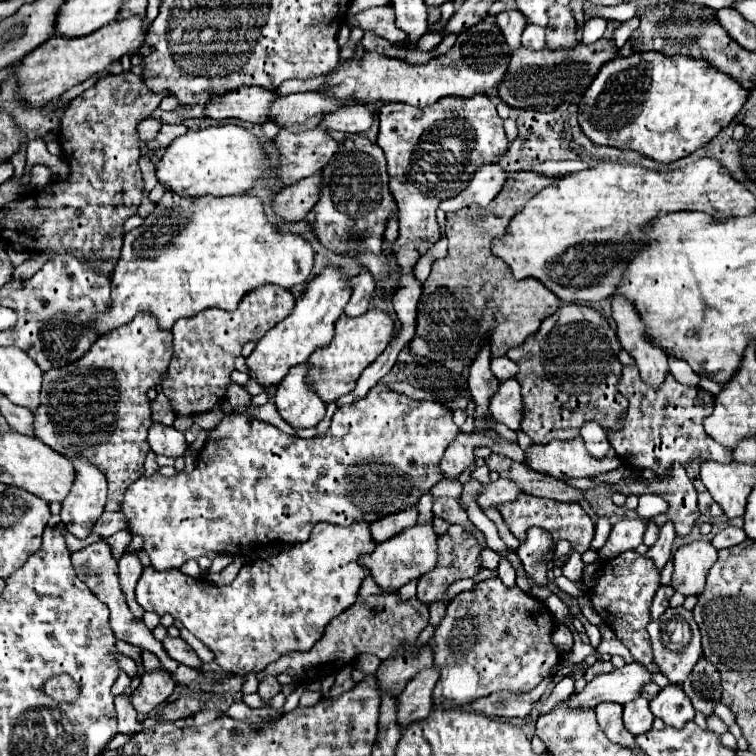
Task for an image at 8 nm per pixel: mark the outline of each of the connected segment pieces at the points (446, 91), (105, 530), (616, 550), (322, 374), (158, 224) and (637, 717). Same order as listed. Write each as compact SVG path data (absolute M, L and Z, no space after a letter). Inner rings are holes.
M481 20L475 26L471 26L469 30L463 30L457 36L457 42L451 46L451 50L443 56L437 56L433 60L429 60L427 64L409 64L405 60L395 60L395 58L387 58L387 56L379 56L377 52L369 52L363 60L351 60L351 62L341 62L333 72L331 72L331 80L323 86L325 90L331 88L329 92L335 94L337 98L345 100L349 96L355 98L355 102L405 102L411 106L431 106L435 104L439 98L443 96L463 96L463 98L471 98L475 94L491 94L499 88L499 82L503 80L503 74L507 74L507 60L511 60L511 48L507 46L503 32L499 30L499 26L491 20Z
M103 512L91 532L101 538L107 538L119 530L125 530L125 528L127 528L127 520L121 512Z
M621 518L613 530L609 540L605 542L605 546L599 550L601 560L611 560L615 556L619 556L621 552L627 550L635 550L641 542L643 542L643 534L645 534L645 520L641 518Z
M373 308L357 318L343 314L335 322L335 338L331 340L331 344L317 348L309 358L309 366L311 366L309 384L325 402L335 402L343 394L349 394L355 388L355 382L361 376L361 372L369 364L373 364L373 360L377 360L377 356L387 348L387 344L395 334L397 334L397 326L383 310Z
M167 190L155 204L153 212L141 226L133 228L121 248L113 280L111 280L111 308L93 320L97 334L107 334L135 318L137 312L147 310L157 316L163 330L171 330L179 318L189 318L205 308L235 310L239 300L261 284L277 284L287 290L303 286L313 268L313 248L303 236L277 230L263 210L257 196L199 196L187 198Z
M639 696L627 704L623 704L623 722L625 722L625 728L631 732L631 734L643 734L651 728L655 716L651 714L649 710L649 702Z

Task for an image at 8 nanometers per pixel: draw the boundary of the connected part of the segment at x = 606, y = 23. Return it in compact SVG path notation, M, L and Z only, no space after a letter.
M591 18L585 28L583 28L583 42L585 44L591 44L595 42L597 38L603 38L603 36L611 36L611 32L615 30L615 26L621 26L619 22L611 22L611 20L605 20L605 18Z

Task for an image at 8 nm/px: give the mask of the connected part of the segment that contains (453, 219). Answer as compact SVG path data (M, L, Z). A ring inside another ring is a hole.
M513 172L503 190L489 206L471 210L471 214L447 214L449 252L443 260L435 260L431 274L423 284L423 296L417 310L417 330L409 348L417 356L445 364L453 372L461 372L479 352L479 340L491 332L491 354L505 354L509 348L521 346L545 316L553 314L561 300L547 290L537 278L515 280L511 268L491 252L493 240L503 240L511 218L541 188L557 182L561 176L543 176L539 172Z

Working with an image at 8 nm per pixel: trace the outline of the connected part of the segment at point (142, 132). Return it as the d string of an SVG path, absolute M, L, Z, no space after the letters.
M147 118L143 120L139 126L137 126L137 134L139 134L139 150L141 150L141 156L143 158L153 158L153 150L147 148L147 142L151 142L157 132L161 128L161 122L159 120L153 120L153 118Z

